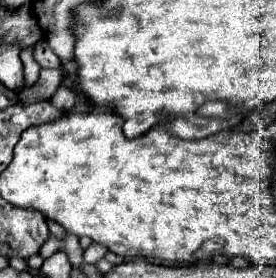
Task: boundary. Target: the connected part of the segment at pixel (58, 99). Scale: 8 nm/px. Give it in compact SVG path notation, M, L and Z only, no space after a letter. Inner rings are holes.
M62 84L50 100L51 102L53 100L53 105L55 105L57 109L61 111L70 111L75 105L76 95L70 88Z

